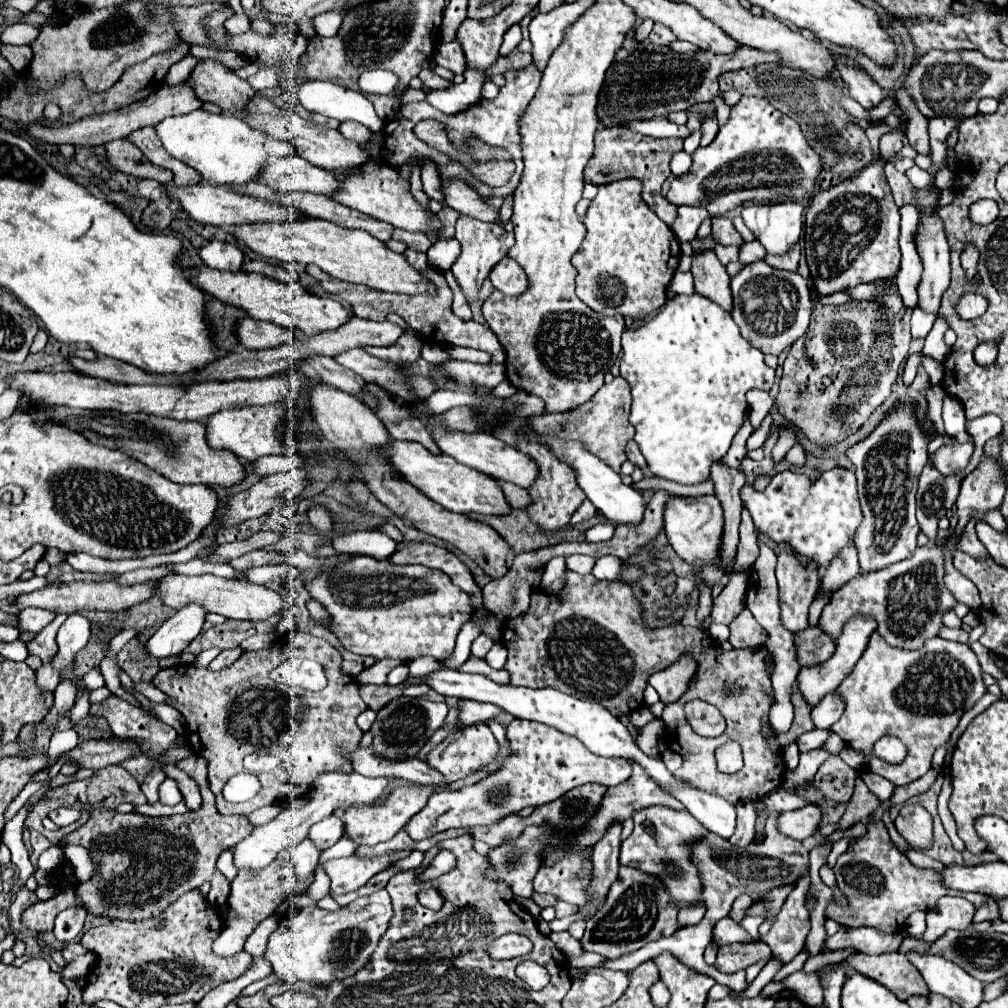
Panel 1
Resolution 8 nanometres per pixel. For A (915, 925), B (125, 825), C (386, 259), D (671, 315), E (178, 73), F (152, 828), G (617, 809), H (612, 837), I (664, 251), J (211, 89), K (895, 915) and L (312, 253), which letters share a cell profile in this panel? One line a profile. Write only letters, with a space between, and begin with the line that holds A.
A
B F
C L
D
E
G
H
I
J
K

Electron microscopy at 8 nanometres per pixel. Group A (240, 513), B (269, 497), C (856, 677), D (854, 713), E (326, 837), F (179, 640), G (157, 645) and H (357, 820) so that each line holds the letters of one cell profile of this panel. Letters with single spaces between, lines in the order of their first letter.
A B
C D
E
F G
H

